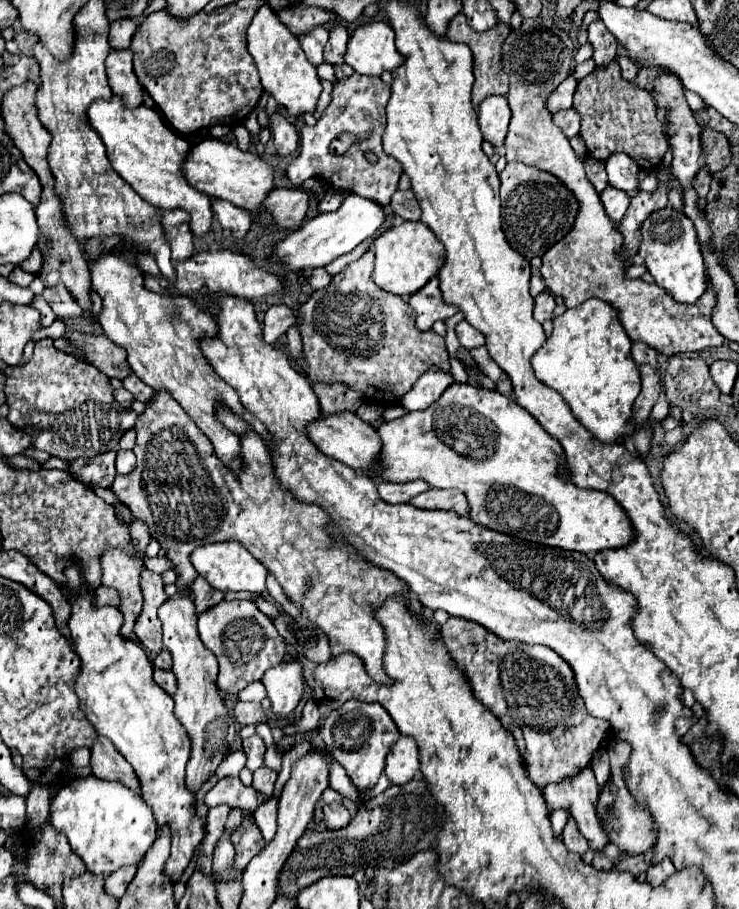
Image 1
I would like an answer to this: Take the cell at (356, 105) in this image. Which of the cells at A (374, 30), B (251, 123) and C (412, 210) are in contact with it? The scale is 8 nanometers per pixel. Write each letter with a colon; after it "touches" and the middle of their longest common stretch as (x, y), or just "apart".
A: touches (366, 74)
B: apart
C: touches (391, 197)

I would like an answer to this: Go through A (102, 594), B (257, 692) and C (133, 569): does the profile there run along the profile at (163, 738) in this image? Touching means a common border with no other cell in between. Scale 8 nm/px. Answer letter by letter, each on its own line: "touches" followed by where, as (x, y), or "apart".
A: touches (101, 606)
B: apart
C: touches (121, 627)

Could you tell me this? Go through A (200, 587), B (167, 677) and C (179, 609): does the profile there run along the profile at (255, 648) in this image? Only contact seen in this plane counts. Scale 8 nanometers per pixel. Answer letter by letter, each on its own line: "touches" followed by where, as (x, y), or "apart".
A: touches (210, 608)
B: apart
C: touches (210, 651)

